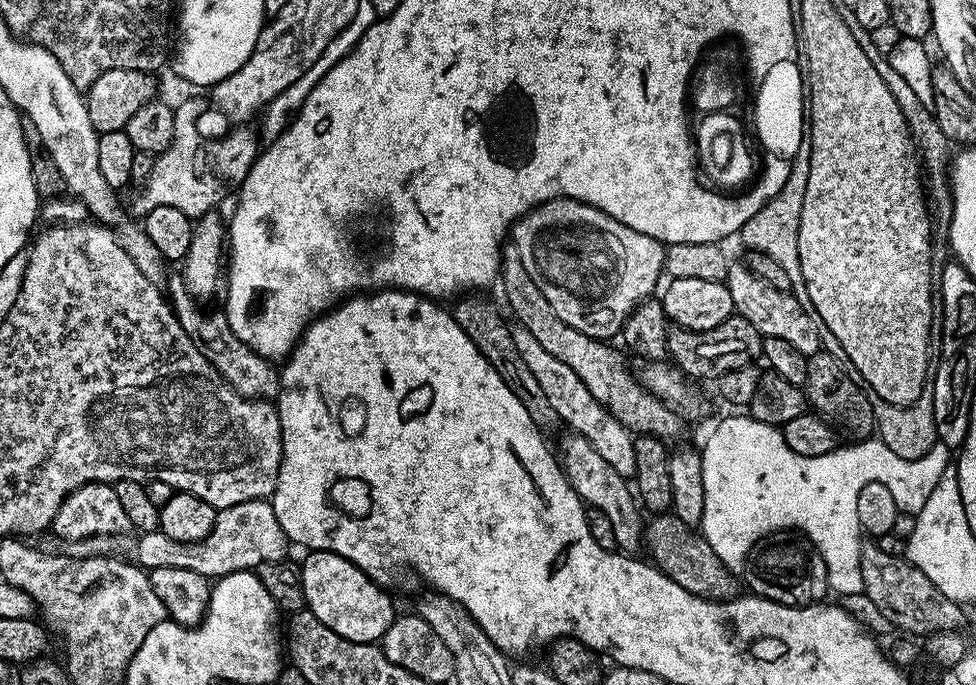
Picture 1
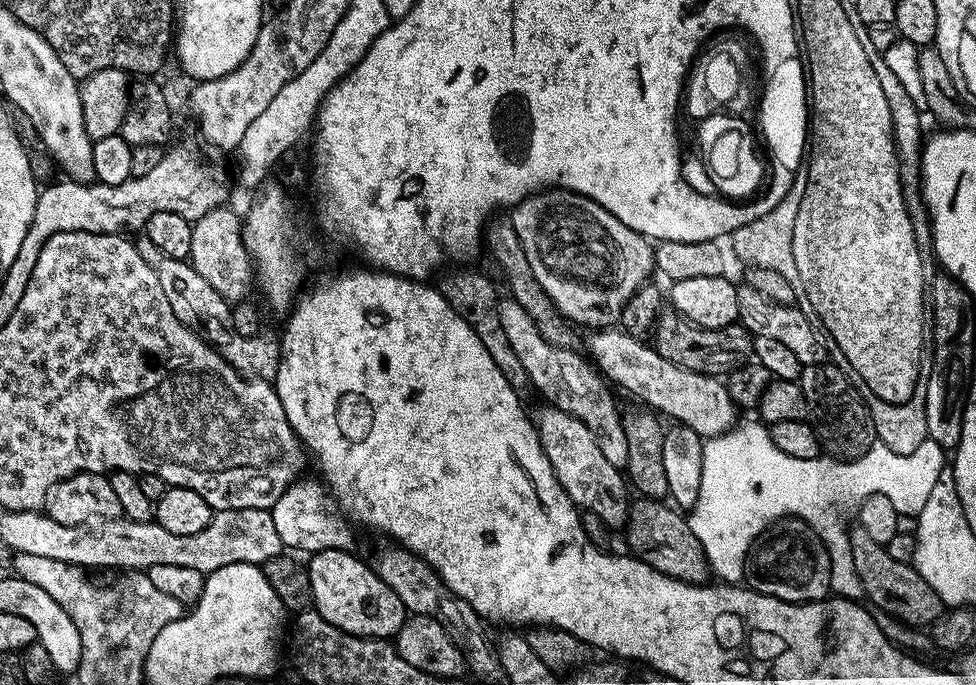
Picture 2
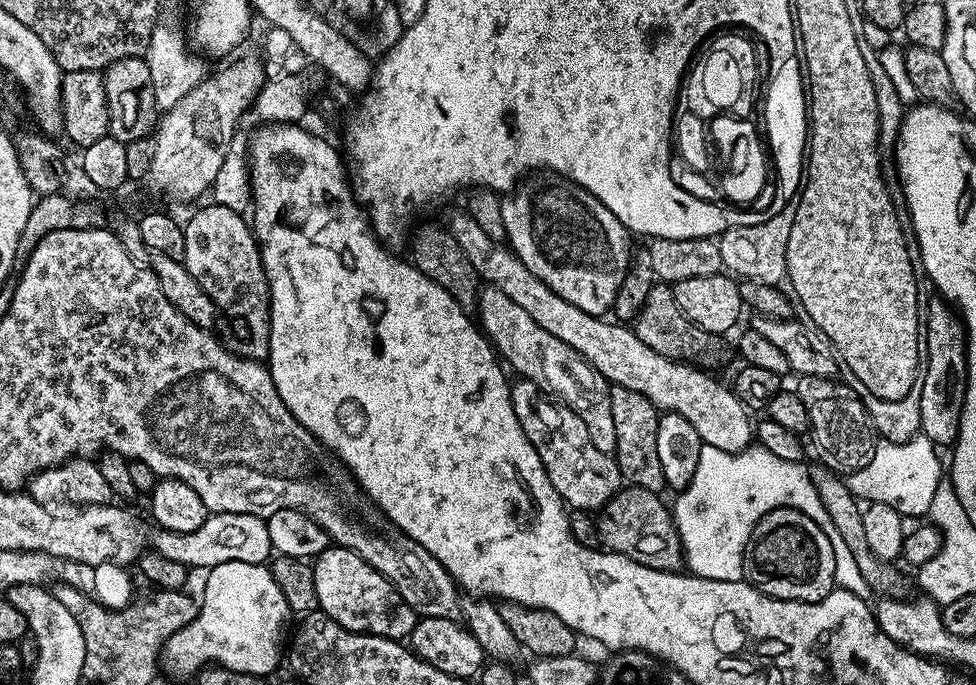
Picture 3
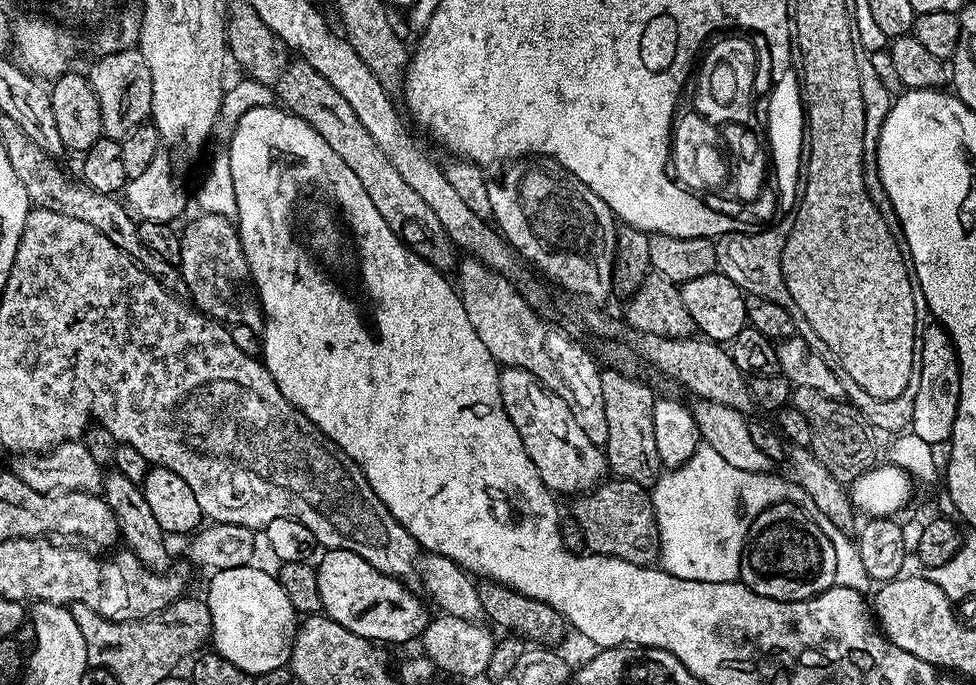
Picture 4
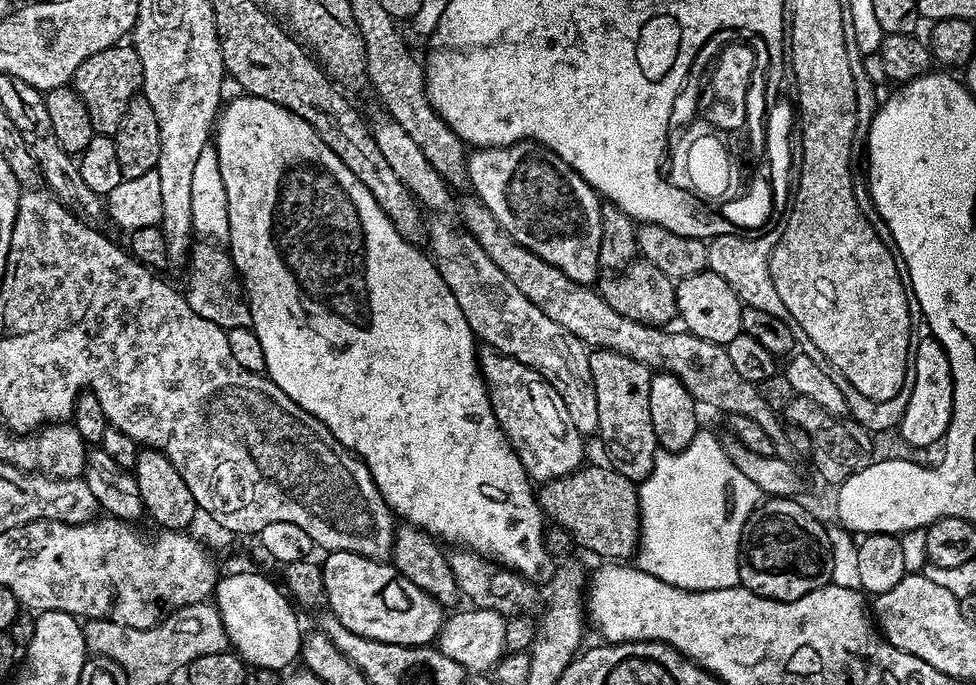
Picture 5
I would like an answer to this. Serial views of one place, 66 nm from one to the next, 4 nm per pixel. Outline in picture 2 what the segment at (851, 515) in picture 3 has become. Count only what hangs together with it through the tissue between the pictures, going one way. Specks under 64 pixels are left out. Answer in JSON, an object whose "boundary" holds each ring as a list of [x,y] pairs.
{"boundary":[[[859,524],[849,527],[851,554],[855,573],[863,584],[864,596],[878,608],[914,626],[930,626],[943,615],[944,605],[929,583],[909,563],[896,562],[883,545],[876,543]]]}

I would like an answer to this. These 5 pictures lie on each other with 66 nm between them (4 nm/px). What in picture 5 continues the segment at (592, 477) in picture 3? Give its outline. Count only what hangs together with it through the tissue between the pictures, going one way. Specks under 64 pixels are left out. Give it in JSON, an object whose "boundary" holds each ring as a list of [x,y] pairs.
{"boundary":[[[481,347],[478,359],[496,421],[508,435],[508,441],[520,456],[529,477],[536,482],[547,482],[568,476],[580,468],[585,463],[586,440],[574,422],[570,422],[566,402],[562,402],[558,390],[530,366],[495,352],[493,348]]]}

